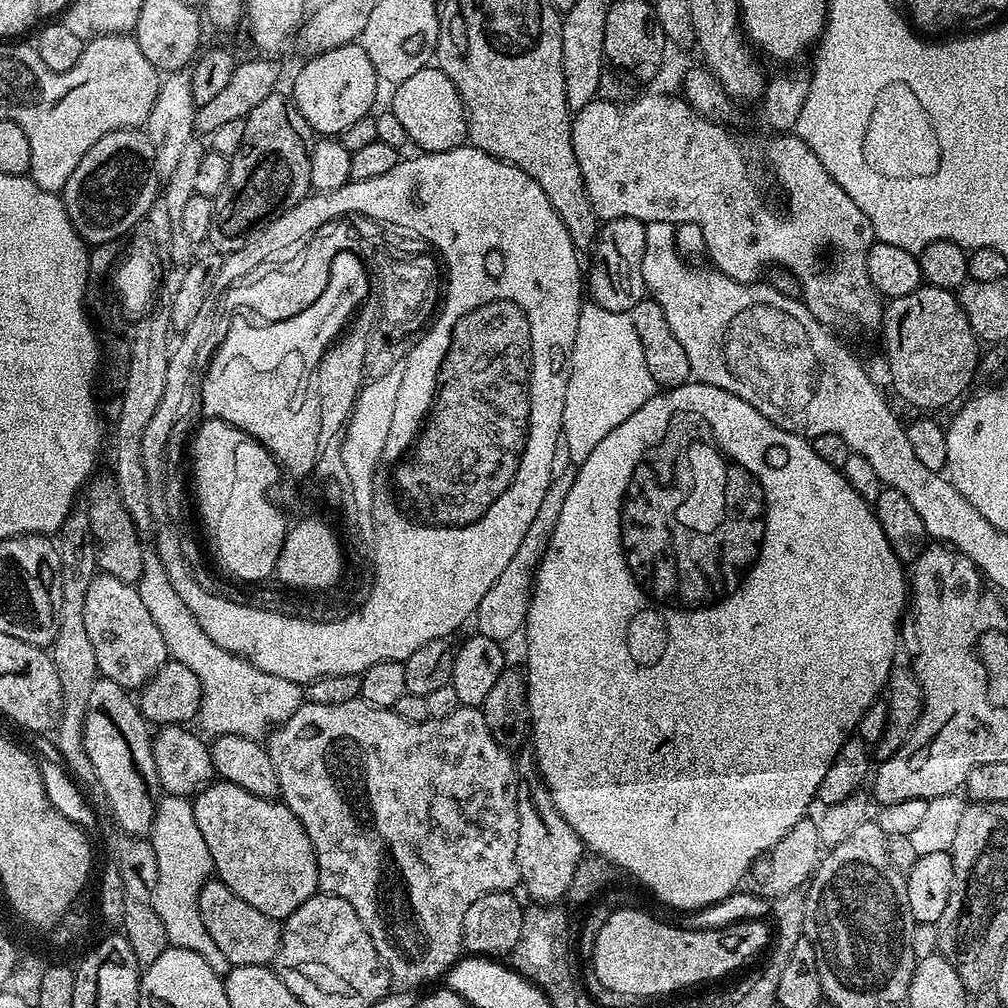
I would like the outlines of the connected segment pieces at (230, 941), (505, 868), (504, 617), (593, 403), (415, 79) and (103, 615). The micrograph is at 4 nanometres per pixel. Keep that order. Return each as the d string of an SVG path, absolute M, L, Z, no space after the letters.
M209 878L198 894L198 910L202 914L202 922L214 938L214 946L226 954L229 965L232 966L268 966L273 963L280 945L281 921L262 914L255 906L250 906L243 898L238 898L234 890L219 880Z
M359 698L350 702L338 702L338 706L318 706L317 704L303 703L298 710L294 710L294 714L290 714L290 718L286 718L275 728L271 729L266 736L266 747L270 754L270 762L274 762L274 774L278 774L278 786L280 787L279 799L290 809L295 816L300 819L302 826L306 830L306 834L310 838L310 842L314 846L314 858L318 862L318 882L320 883L319 891L329 896L337 896L346 902L350 902L350 906L354 906L354 910L358 914L358 918L362 918L362 926L366 926L366 934L370 934L370 938L374 942L374 950L378 950L378 954L382 958L382 962L388 968L393 981L400 986L412 986L408 984L428 984L431 980L436 980L445 975L448 969L461 959L462 945L462 922L466 918L466 910L470 910L470 906L474 906L474 902L478 902L478 898L482 898L491 892L512 892L513 889L521 883L520 871L516 865L516 851L518 850L518 790L516 789L516 760L513 753L507 748L503 748L498 742L494 742L494 734L490 734L490 726L486 726L486 718L480 708L461 707L454 710L454 714L449 714L446 718L438 718L437 720L429 718L420 724L406 721L400 718L393 709L379 708L378 706L370 706L365 700Z
M570 464L566 466L564 470L560 471L559 469L553 475L551 483L547 486L546 495L542 498L538 508L538 514L531 522L525 537L522 538L517 553L514 554L509 565L502 570L497 581L494 582L493 586L490 586L485 597L479 602L474 617L475 631L479 635L506 644L510 638L515 635L517 637L523 631L528 615L528 604L531 600L531 586L534 582L535 568L544 554L548 540L557 524L558 516L561 515L562 505L566 502L570 490L574 488L573 484L577 469Z
M593 302L581 303L578 330L574 334L574 346L567 369L566 402L562 410L562 448L568 451L568 460L578 466L590 458L590 450L600 447L600 443L608 439L614 426L622 426L622 422L626 422L634 410L642 410L642 406L646 406L646 402L656 395L658 386L654 378L650 378L650 369L642 355L642 342L638 342L638 330L634 330L631 315L606 310Z
M429 66L410 74L406 82L395 85L390 110L402 122L409 141L417 144L421 153L445 152L461 147L468 140L468 118L454 82L446 78L439 68Z
M97 574L90 582L90 590L86 590L84 617L90 646L94 646L96 667L103 679L139 690L169 659L166 642L162 642L162 634L154 618L150 618L150 610L146 610L135 584Z

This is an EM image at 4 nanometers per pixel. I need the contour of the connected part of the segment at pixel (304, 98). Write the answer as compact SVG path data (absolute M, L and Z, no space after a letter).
M359 42L343 44L334 50L308 56L305 61L292 84L290 99L302 118L306 118L313 133L324 138L339 137L346 126L351 126L358 122L358 118L373 111L378 77L370 58L366 58L366 50Z

